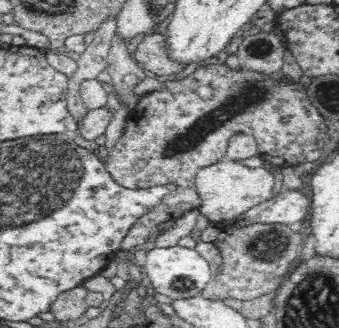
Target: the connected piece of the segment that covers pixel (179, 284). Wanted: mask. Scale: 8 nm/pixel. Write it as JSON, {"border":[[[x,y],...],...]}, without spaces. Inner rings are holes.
{"border":[[[180,245],[152,248],[146,254],[145,269],[153,288],[171,299],[196,296],[204,285],[210,282],[213,274],[209,262],[198,252],[198,249],[190,250]]]}

